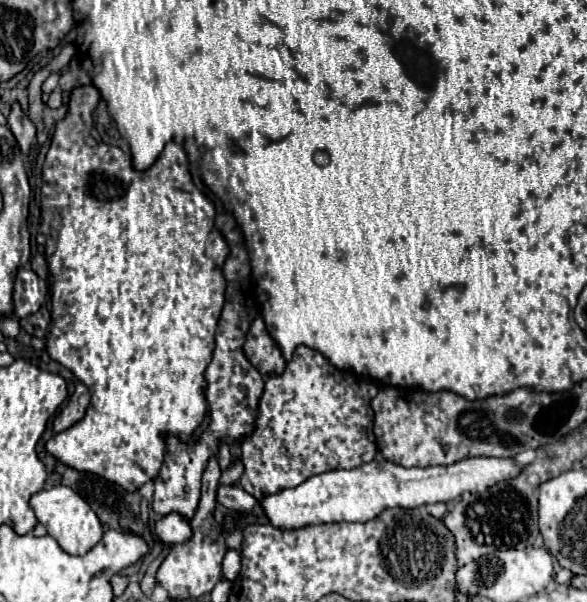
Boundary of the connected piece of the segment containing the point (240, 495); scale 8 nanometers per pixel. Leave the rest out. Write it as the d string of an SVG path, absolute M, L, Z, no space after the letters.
M219 486L217 502L223 504L227 510L233 510L239 514L255 514L255 516L263 514L261 502L251 494L247 494L241 486Z

